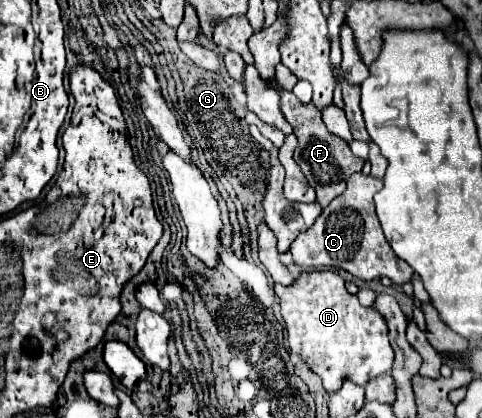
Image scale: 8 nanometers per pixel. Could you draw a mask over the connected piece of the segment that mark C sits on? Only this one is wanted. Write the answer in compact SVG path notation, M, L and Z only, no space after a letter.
M354 174L346 180L346 192L338 196L328 208L322 210L310 230L296 236L290 246L290 254L298 266L308 268L342 268L360 280L376 280L388 276L394 284L404 284L412 278L412 268L394 256L390 244L386 244L380 220L374 210L374 194L382 188L382 180Z

